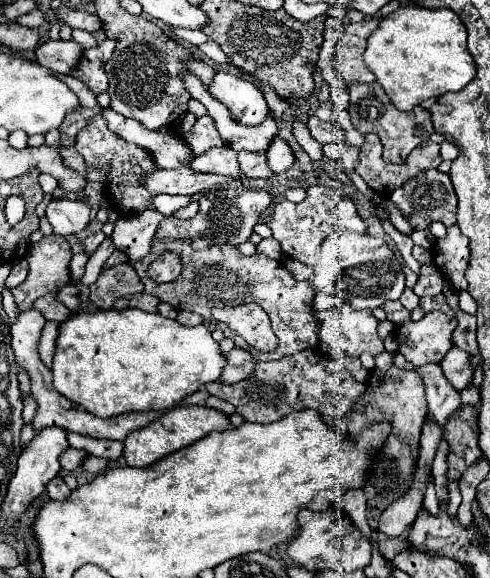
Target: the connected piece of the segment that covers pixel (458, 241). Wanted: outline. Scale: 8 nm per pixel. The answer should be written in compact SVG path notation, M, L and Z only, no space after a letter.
M458 225L448 227L448 235L444 239L438 239L438 243L432 249L434 261L440 271L444 271L444 277L452 283L456 291L466 291L466 279L464 273L468 269L468 239L462 235Z

